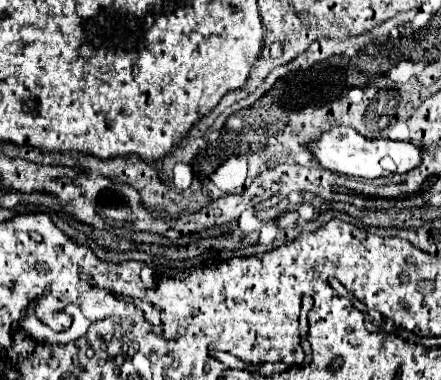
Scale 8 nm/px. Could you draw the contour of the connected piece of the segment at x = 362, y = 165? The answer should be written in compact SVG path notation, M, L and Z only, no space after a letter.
M346 126L332 128L330 132L322 134L320 140L310 142L308 148L312 150L316 160L324 168L328 168L332 172L346 174L346 176L354 176L354 178L366 178L366 180L382 178L382 176L392 176L392 174L404 174L404 172L414 170L422 162L422 150L414 142L368 140L362 134L358 134L356 130L346 128Z

